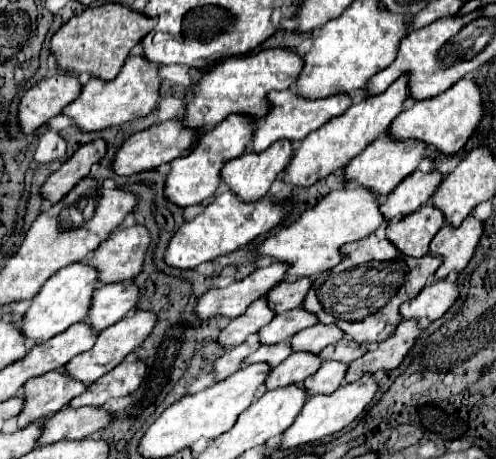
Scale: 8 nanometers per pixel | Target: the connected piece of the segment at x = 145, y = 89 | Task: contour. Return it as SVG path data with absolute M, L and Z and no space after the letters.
M140 55L128 57L122 71L112 81L96 81L90 77L88 83L82 87L78 99L74 99L62 113L70 115L74 125L82 131L100 131L112 125L122 125L126 121L146 117L160 99L160 75L158 65L144 61Z

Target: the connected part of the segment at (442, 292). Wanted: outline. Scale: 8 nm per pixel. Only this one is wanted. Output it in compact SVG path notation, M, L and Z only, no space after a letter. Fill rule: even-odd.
M434 281L428 283L414 299L402 303L400 313L404 319L440 319L458 299L458 281Z

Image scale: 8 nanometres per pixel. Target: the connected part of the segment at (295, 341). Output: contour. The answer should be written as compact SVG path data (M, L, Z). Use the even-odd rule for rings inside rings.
M312 325L292 337L292 349L294 351L310 351L310 353L320 353L326 345L336 343L344 337L336 325Z

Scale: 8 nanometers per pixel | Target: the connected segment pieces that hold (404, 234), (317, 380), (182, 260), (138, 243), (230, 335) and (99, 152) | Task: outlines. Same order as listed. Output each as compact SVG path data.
M432 203L422 205L418 211L388 223L386 237L408 257L422 257L428 253L428 245L438 229L444 227L444 213Z
M326 361L314 375L310 375L304 381L304 387L306 387L308 395L318 395L318 393L330 395L342 385L346 371L348 371L348 363Z
M226 191L218 197L214 197L206 209L190 223L184 223L176 235L170 239L170 245L166 249L166 263L178 269L194 269L204 261L212 261L220 255L232 253L250 241L254 241L258 235L264 235L272 231L276 225L280 225L296 207L296 201L290 197L278 199L274 195L266 195L258 201L244 203L240 197L236 197L232 191Z
M144 225L118 229L96 249L88 263L98 269L102 283L128 281L142 273L144 257L150 247L150 231Z
M262 297L260 301L254 301L246 313L232 319L230 325L220 331L218 343L224 347L240 345L248 339L248 335L258 333L264 325L268 325L268 321L272 321L274 315L276 315L276 311L268 305L268 299Z
M96 139L90 141L86 145L82 145L66 163L62 163L62 167L58 171L54 171L46 185L42 187L42 195L44 199L58 203L60 199L64 199L70 189L90 173L90 167L100 161L106 155L106 141L104 139Z

